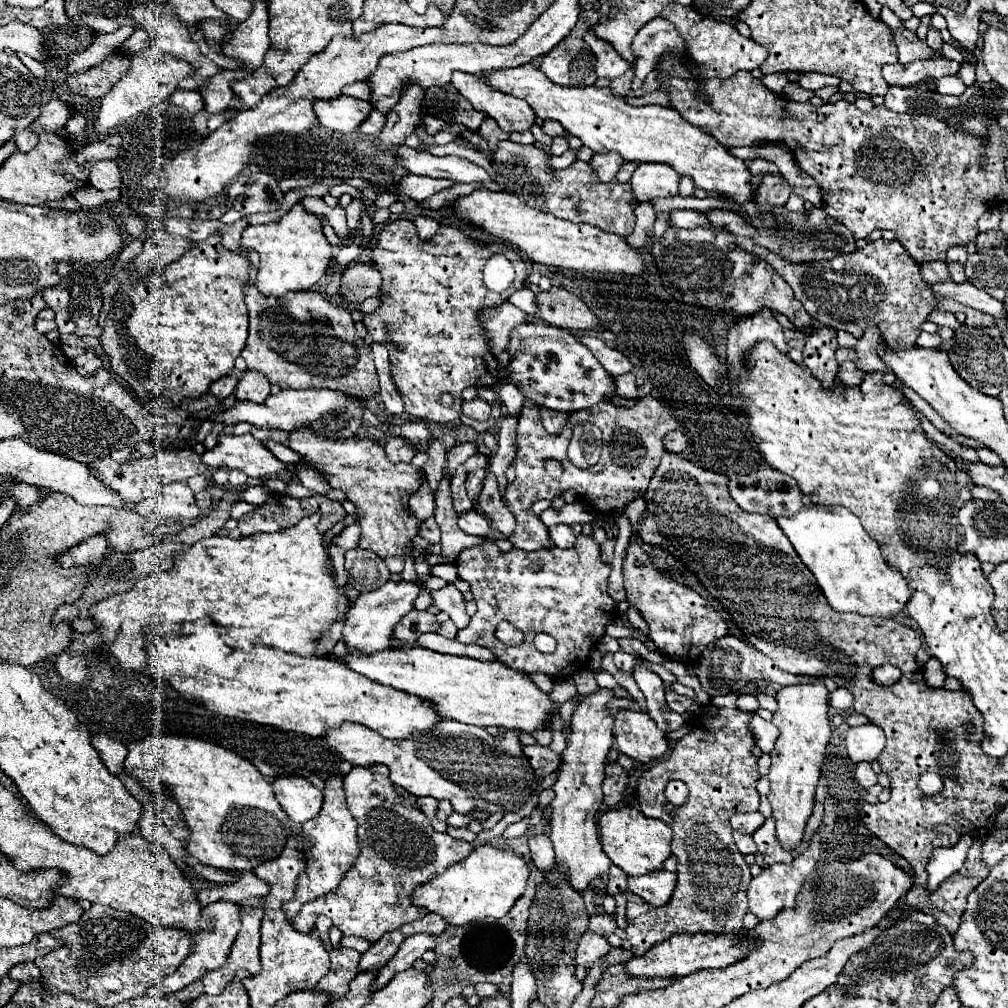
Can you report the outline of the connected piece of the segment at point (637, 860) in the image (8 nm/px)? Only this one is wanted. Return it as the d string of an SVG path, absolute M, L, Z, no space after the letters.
M635 807L609 809L599 817L599 839L605 855L621 867L627 875L645 875L649 871L657 871L663 867L663 861L671 855L671 829L661 819L645 817Z

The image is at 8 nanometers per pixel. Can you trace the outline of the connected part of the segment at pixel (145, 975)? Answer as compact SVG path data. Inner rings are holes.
M91 905L77 923L61 927L61 931L51 931L51 935L61 939L63 945L35 959L45 991L67 993L99 1007L145 995L151 985L159 985L163 977L181 965L181 959L189 955L189 947L193 945L191 935L185 935L185 931L153 927L131 913L103 905Z

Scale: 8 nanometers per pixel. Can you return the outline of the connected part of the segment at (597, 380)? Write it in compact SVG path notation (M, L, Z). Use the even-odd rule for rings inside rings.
M523 323L521 327L517 327L517 331L513 331L513 339L509 341L509 371L511 371L511 379L519 383L521 393L527 399L533 399L539 405L545 405L547 409L553 411L565 411L565 413L575 413L581 409L591 409L597 403L603 401L611 401L615 397L615 379L601 367L601 363L597 363L595 355L567 329L561 327L553 327L553 325L545 325L545 323Z

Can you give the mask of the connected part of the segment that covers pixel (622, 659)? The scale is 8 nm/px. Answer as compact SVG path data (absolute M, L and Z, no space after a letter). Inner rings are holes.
M617 651L617 653L615 653L615 665L617 665L619 671L633 673L633 667L635 667L635 655L625 653L625 651Z

